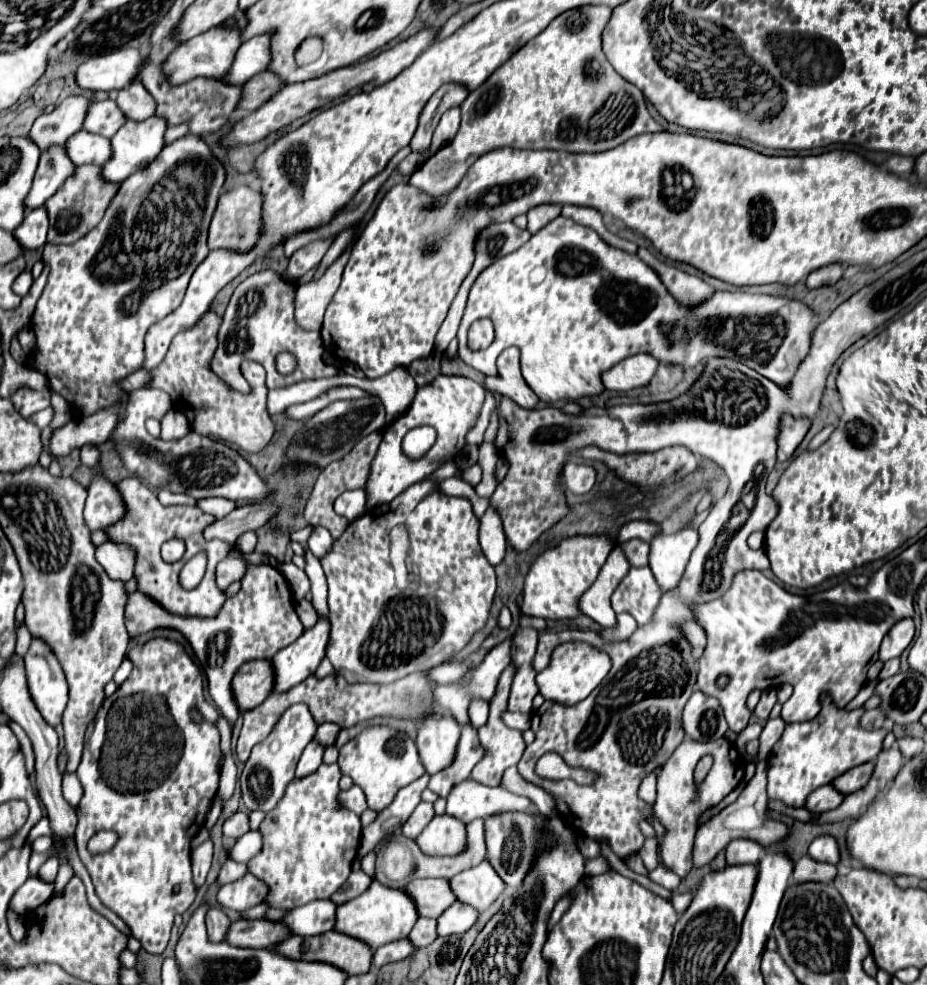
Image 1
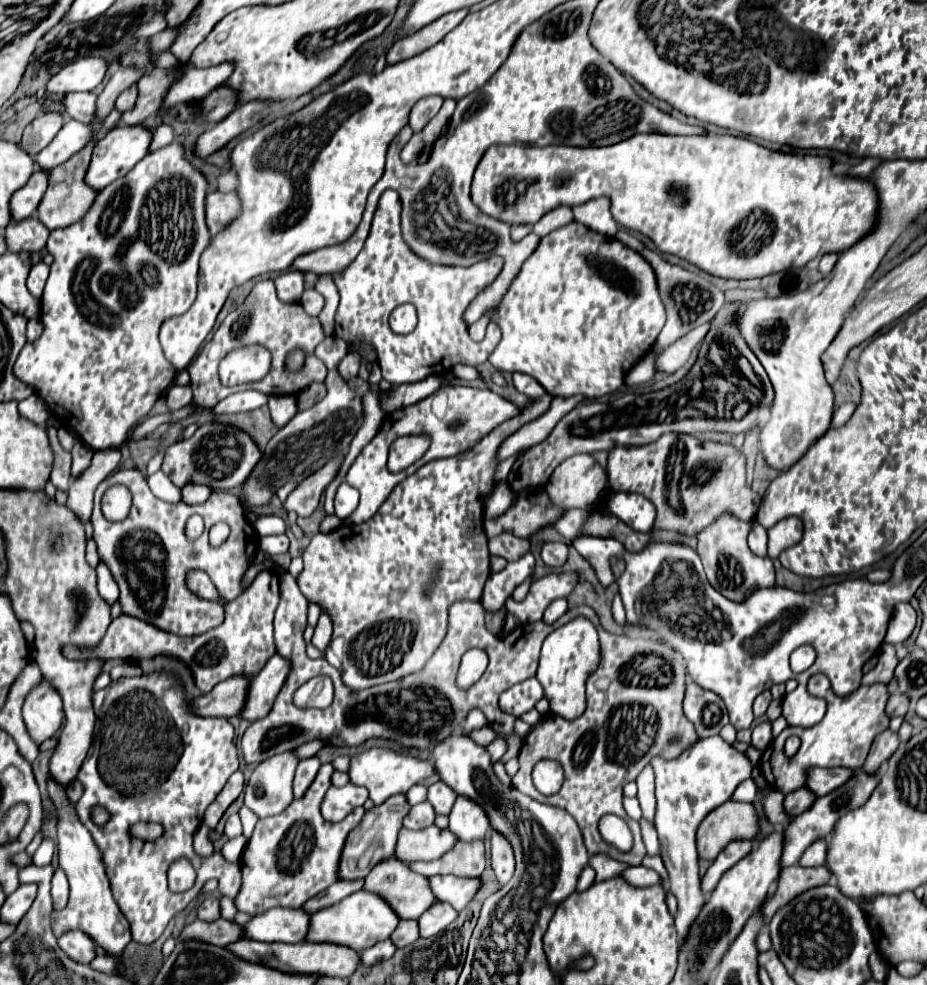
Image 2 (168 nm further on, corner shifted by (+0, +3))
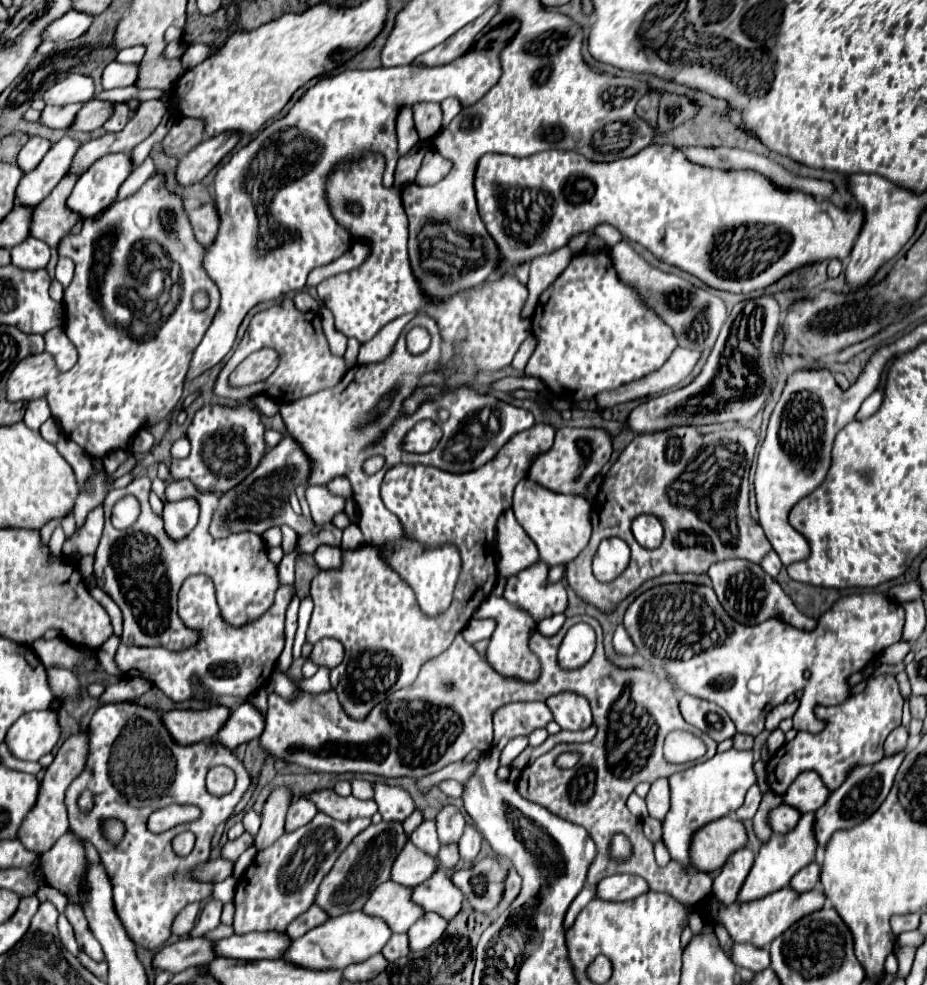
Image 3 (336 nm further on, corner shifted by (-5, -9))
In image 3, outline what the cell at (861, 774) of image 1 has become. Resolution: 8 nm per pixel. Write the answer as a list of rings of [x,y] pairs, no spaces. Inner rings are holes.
[[[801,772],[785,792],[783,802],[797,808],[801,814],[819,810],[829,796],[829,790],[815,772]]]

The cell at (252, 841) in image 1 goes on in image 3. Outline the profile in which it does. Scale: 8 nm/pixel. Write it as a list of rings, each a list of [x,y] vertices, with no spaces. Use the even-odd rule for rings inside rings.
[[[223,858],[209,860],[201,868],[193,868],[193,872],[191,872],[193,880],[197,880],[197,882],[221,882],[231,874],[233,874],[233,864]]]

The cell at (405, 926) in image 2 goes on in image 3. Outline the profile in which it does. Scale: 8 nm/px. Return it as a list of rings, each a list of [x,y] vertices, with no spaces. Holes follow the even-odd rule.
[[[393,934],[393,936],[389,938],[389,942],[383,946],[381,954],[383,954],[389,962],[393,962],[393,960],[397,960],[397,958],[401,958],[401,956],[407,956],[407,954],[409,954],[407,934]]]

